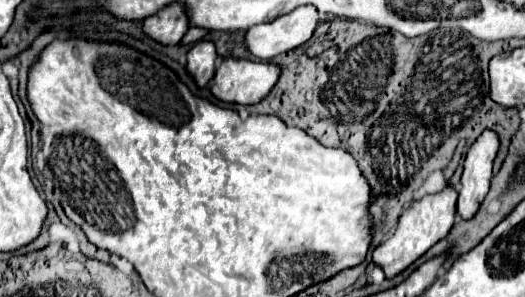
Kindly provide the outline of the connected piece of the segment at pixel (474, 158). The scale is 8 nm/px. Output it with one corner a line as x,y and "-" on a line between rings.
485,130
469,148
465,158
465,170
461,176
461,190
457,200
457,212
463,218
471,218
485,194
489,192
491,168
499,150
499,136
495,130

